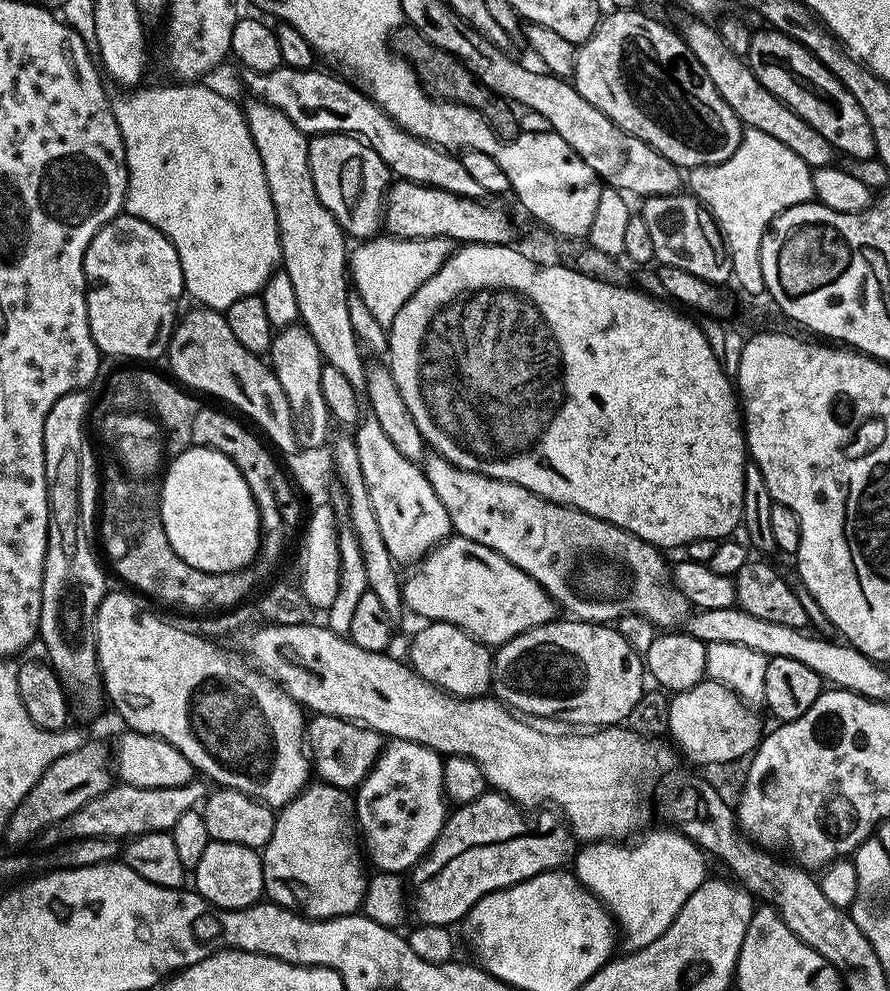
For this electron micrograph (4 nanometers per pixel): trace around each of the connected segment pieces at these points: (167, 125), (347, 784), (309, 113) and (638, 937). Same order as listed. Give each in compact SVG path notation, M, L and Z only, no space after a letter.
M171 82L165 88L137 87L135 90L124 90L111 97L112 113L118 122L118 130L122 134L122 142L126 150L126 166L128 167L128 192L124 195L123 211L130 216L137 216L142 222L154 226L174 246L180 259L184 275L184 290L196 299L197 305L217 310L227 310L238 302L238 298L246 298L260 294L265 282L272 277L281 263L280 231L274 214L274 202L270 202L270 186L266 186L266 170L262 170L262 158L258 158L258 146L254 146L254 138L250 138L248 123L241 105L227 100L220 92L207 88L204 82Z
M313 715L306 724L306 748L310 753L310 764L321 781L326 784L333 784L335 788L345 790L355 790L360 787L361 782L366 778L366 774L374 766L378 754L384 748L386 743L385 737L373 728L365 728L359 722L343 720L341 716L322 716Z
M281 66L269 72L245 71L244 84L255 99L282 110L282 114L286 114L286 118L290 118L290 122L294 122L294 126L309 137L337 132L363 140L374 150L374 154L378 154L378 158L382 158L393 177L446 190L450 194L469 196L472 200L479 200L485 195L482 186L478 186L476 179L466 171L459 155L410 134L355 83L347 84L328 72L319 72L318 68Z
M668 830L672 832L648 832L645 831L637 844L628 844L632 842L613 842L611 840L597 840L588 842L577 851L574 857L574 875L585 888L589 888L604 903L604 907L612 914L612 919L618 929L619 935L622 937L623 947L628 950L635 950L642 946L650 946L650 942L654 942L654 938L658 938L666 930L666 926L670 926L670 922L674 922L674 918L678 914L678 910L682 910L682 906L686 902L686 898L690 898L690 894L694 894L694 890L698 890L698 886L702 886L702 882L706 878L704 872L704 860L706 861L705 853L694 843L690 837L683 836L678 830Z

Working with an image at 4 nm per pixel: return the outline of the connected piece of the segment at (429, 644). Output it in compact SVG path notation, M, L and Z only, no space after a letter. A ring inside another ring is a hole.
M441 620L428 622L412 640L407 659L423 680L437 684L452 696L475 698L485 695L492 687L492 657L489 645L473 638L469 632Z

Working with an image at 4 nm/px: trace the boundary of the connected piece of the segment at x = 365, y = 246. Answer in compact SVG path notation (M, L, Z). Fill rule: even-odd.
M380 234L357 243L349 253L349 277L371 316L382 328L389 328L402 306L449 259L456 242L445 236L428 239L402 239Z

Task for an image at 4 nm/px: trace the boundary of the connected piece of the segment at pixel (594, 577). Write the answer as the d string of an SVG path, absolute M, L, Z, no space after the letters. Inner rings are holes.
M425 455L422 467L428 474L434 494L446 506L446 514L452 523L452 532L465 536L482 546L490 546L506 562L514 562L518 570L530 574L552 595L561 609L564 608L574 620L587 620L590 624L611 625L626 614L638 614L646 618L657 629L672 630L679 622L687 621L690 615L688 600L672 583L670 564L664 561L665 553L655 544L647 544L642 538L577 508L544 500L538 494L518 486L514 482L502 482L498 478L484 476L481 472L471 472L457 468L444 456Z

